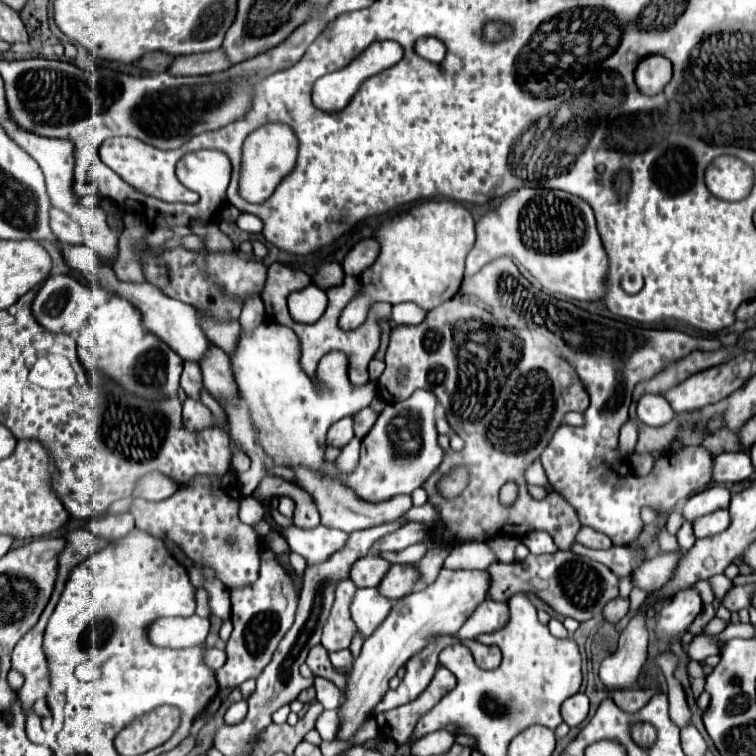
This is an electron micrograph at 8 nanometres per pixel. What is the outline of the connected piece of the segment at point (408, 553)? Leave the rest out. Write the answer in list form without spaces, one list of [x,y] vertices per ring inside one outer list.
[[[418,543],[400,552],[394,551],[394,555],[382,555],[382,557],[390,559],[390,563],[417,563],[426,551],[426,547],[422,543]]]

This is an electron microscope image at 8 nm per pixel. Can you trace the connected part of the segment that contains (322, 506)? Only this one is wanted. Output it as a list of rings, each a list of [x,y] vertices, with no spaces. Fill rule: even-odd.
[[[290,467],[290,469],[296,473],[296,485],[302,487],[304,491],[308,491],[314,497],[318,511],[322,515],[322,525],[326,525],[326,527],[334,527],[334,529],[340,529],[340,531],[346,531],[346,533],[362,531],[362,529],[374,527],[374,525],[396,521],[396,519],[400,519],[402,513],[406,513],[412,507],[410,495],[398,495],[398,497],[392,497],[388,501],[370,503],[370,501],[360,499],[352,489],[344,487],[338,479],[318,475],[316,471],[306,471],[306,467]]]

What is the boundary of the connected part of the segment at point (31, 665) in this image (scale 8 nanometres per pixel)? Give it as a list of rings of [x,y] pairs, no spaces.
[[[50,605],[44,613],[44,617],[40,617],[40,621],[36,623],[36,627],[30,629],[30,633],[26,633],[14,647],[12,653],[12,669],[20,671],[24,675],[24,687],[18,691],[18,697],[26,711],[26,735],[30,736],[32,730],[37,730],[41,725],[42,718],[32,711],[32,706],[38,697],[50,698],[51,682],[50,669],[46,663],[46,655],[42,649],[42,635],[44,635],[44,627],[46,627],[46,615],[50,611]]]

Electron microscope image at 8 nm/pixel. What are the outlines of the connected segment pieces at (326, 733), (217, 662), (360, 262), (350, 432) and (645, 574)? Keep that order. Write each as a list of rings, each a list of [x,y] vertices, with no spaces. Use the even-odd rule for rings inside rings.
[[[340,707],[333,710],[322,711],[322,715],[316,719],[316,731],[320,733],[322,739],[332,741],[336,737],[336,731],[340,727],[340,719],[338,719],[338,711]]]
[[[206,649],[204,651],[204,665],[210,669],[220,669],[226,661],[226,653],[222,649]]]
[[[362,239],[358,241],[344,257],[342,267],[346,271],[346,275],[354,275],[358,277],[366,267],[370,267],[374,263],[374,259],[378,257],[378,243],[374,239]]]
[[[344,417],[340,421],[336,421],[330,429],[328,429],[328,435],[326,435],[326,445],[332,445],[332,447],[338,447],[342,449],[352,437],[354,437],[354,429],[352,429],[352,417]]]
[[[660,553],[654,559],[644,561],[632,571],[632,585],[646,593],[660,589],[674,575],[680,557],[682,553]]]

